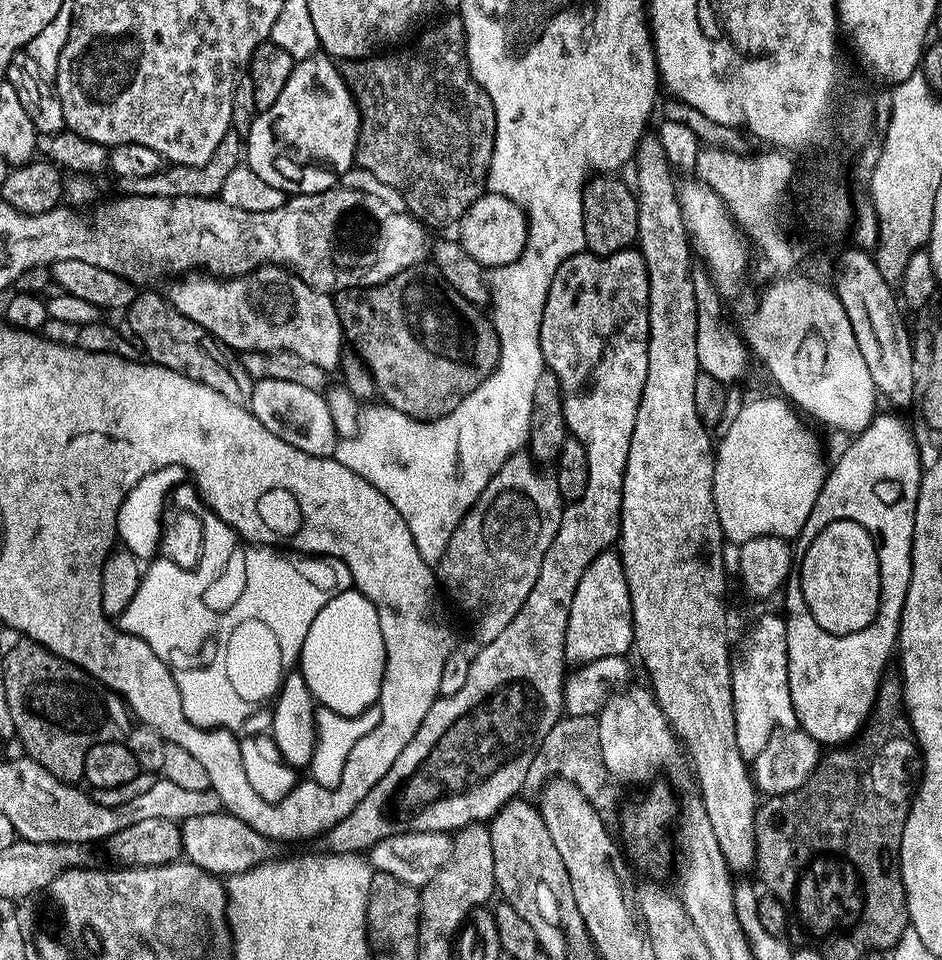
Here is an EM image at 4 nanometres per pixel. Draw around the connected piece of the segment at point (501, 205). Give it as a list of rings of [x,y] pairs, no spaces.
[[[488,192],[478,197],[458,221],[458,241],[485,269],[501,268],[514,262],[528,245],[528,217],[520,208],[505,196]]]

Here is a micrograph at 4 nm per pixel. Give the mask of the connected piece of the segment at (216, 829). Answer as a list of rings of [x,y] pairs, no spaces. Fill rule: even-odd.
[[[223,810],[183,821],[180,830],[187,863],[197,864],[199,868],[205,868],[221,878],[250,870],[273,855],[273,841],[267,840],[258,834],[258,830],[246,826],[246,822]]]

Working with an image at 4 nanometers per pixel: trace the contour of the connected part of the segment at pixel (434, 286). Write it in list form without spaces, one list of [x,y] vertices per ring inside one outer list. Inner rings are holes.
[[[421,262],[410,266],[406,270],[402,270],[398,274],[394,274],[394,278],[390,278],[386,282],[376,284],[370,288],[346,288],[338,293],[335,293],[334,303],[336,306],[336,313],[338,314],[338,322],[340,328],[344,332],[344,339],[351,346],[351,349],[356,355],[362,357],[364,365],[370,370],[370,374],[374,378],[376,383],[376,391],[379,399],[383,403],[387,404],[388,407],[394,410],[402,410],[402,414],[414,417],[415,420],[437,420],[442,418],[446,414],[450,414],[455,408],[465,400],[465,398],[472,393],[474,390],[478,390],[478,386],[482,386],[482,382],[486,382],[488,375],[496,368],[496,363],[500,361],[500,339],[496,333],[496,328],[491,322],[491,319],[487,315],[484,316],[477,305],[472,304],[466,298],[450,286],[444,275],[440,272],[440,269],[436,267],[435,263],[432,262]],[[414,360],[464,360],[466,362],[466,370],[464,374],[452,374],[450,378],[450,392],[442,392],[442,388],[438,388],[438,378],[436,382],[426,382],[426,372],[420,372],[422,366],[414,366]]]

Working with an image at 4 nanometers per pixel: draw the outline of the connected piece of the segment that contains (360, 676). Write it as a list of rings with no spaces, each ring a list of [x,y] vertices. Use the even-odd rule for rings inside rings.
[[[355,590],[330,598],[318,610],[298,661],[298,671],[317,705],[340,715],[358,716],[379,701],[386,662],[379,617],[374,605]]]

